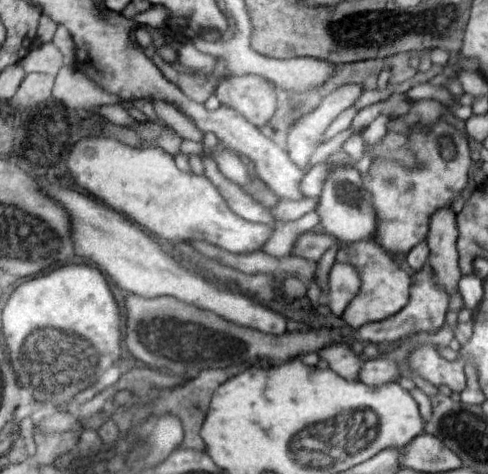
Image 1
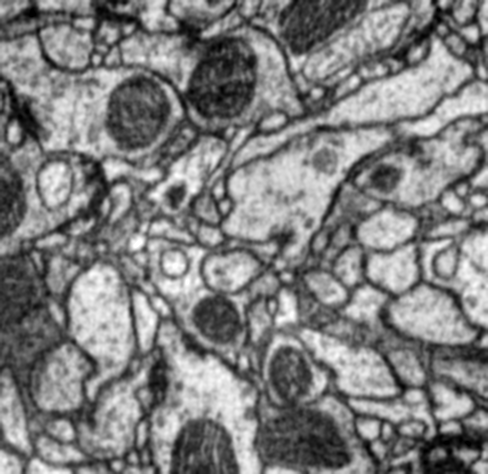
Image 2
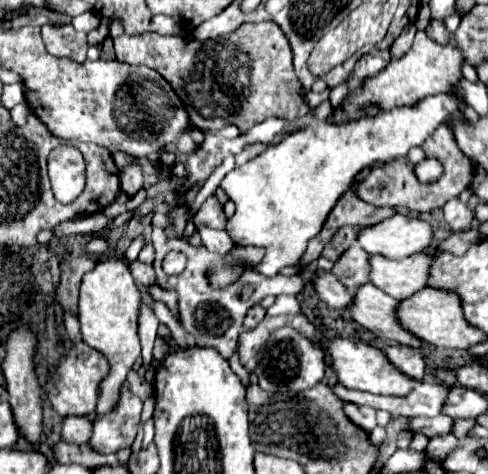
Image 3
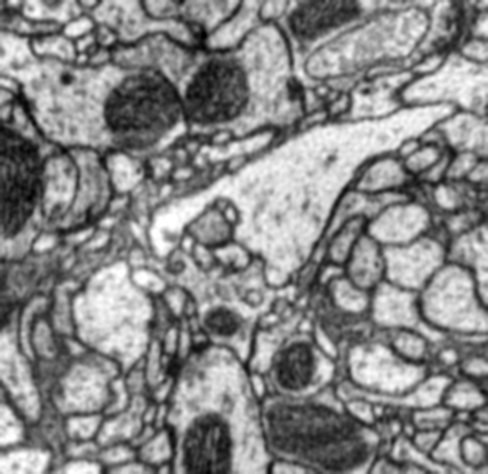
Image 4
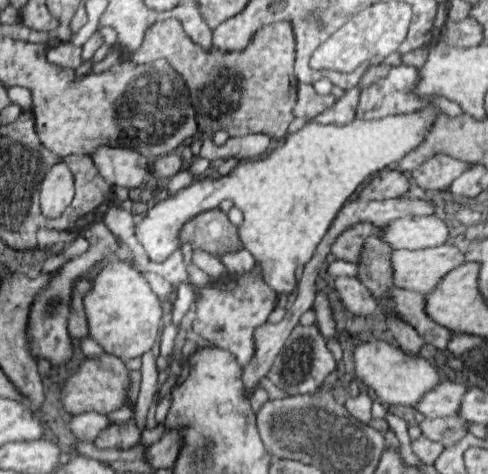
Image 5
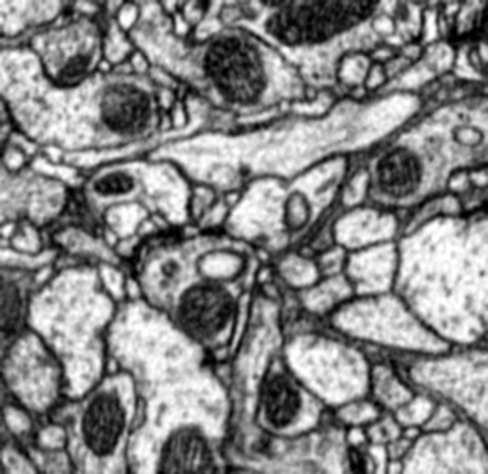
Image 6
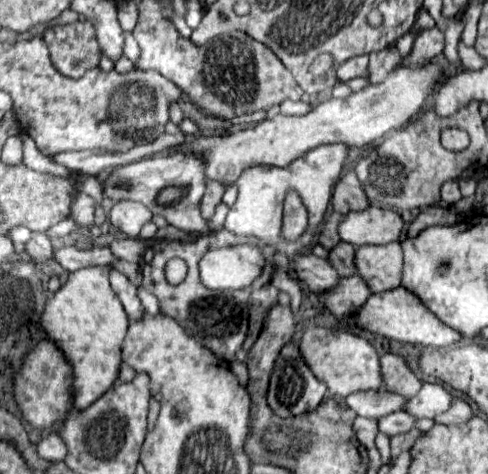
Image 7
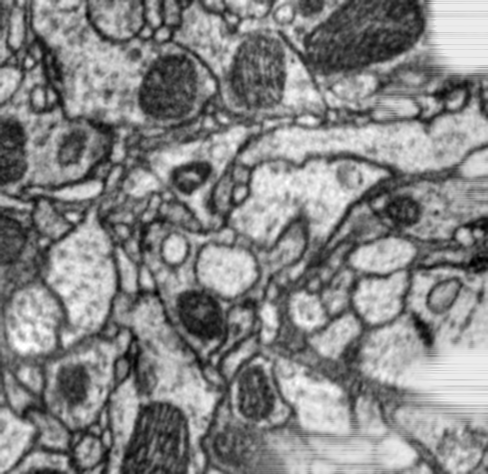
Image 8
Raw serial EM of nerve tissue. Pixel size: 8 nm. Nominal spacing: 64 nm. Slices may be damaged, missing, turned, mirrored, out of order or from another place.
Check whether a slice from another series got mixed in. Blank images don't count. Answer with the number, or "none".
1

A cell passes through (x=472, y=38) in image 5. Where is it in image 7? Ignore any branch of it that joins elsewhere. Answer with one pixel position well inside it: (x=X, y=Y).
(x=431, y=43)

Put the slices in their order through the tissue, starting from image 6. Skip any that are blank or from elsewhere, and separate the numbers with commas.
6, 7, 8, 2, 3, 4, 5

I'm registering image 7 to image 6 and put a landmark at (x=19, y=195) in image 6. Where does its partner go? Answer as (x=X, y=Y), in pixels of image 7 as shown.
(x=20, y=197)

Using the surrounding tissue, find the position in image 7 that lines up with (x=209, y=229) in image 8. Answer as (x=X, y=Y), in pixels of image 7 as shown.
(x=204, y=240)

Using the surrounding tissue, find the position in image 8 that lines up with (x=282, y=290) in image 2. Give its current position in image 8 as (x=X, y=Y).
(x=271, y=311)

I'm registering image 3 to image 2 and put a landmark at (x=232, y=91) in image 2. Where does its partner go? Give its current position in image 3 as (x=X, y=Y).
(x=232, y=88)

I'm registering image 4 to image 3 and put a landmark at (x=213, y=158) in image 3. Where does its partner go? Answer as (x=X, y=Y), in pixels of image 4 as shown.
(x=207, y=163)

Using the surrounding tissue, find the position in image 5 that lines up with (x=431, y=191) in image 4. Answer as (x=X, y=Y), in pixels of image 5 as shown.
(x=445, y=206)

